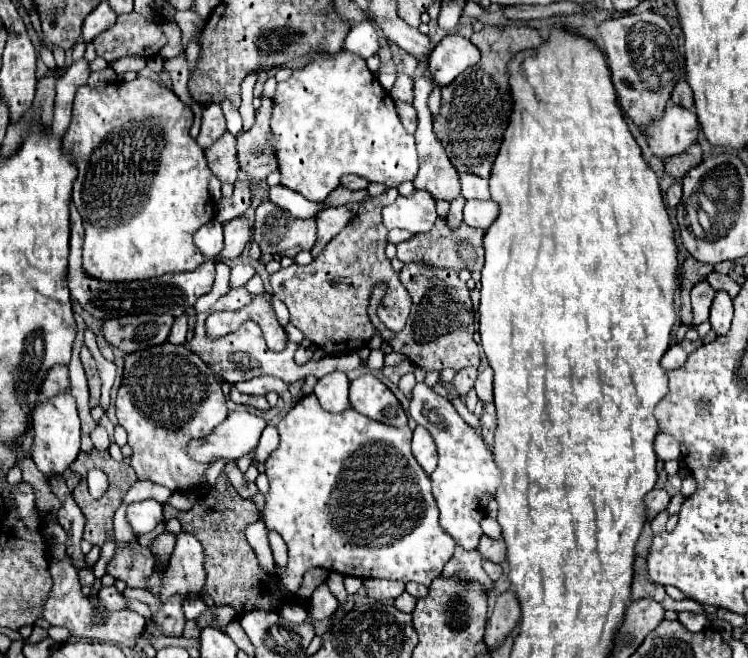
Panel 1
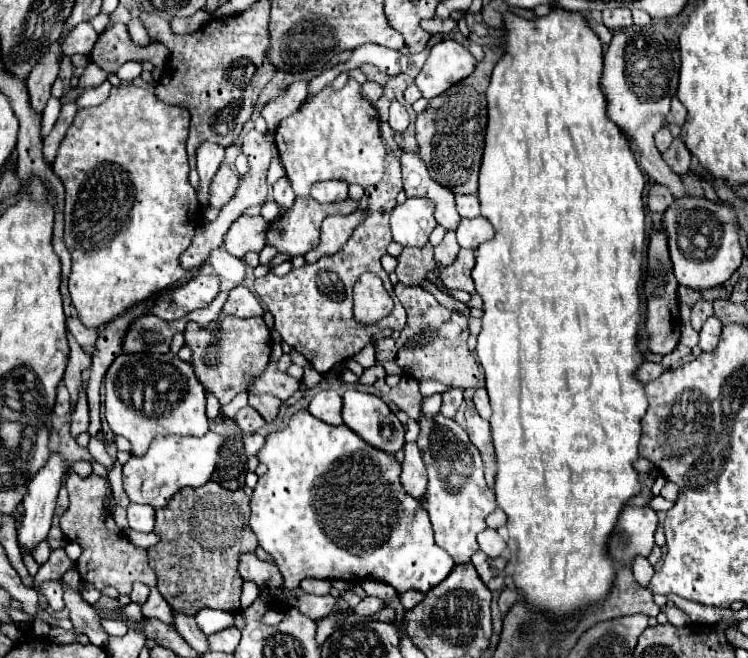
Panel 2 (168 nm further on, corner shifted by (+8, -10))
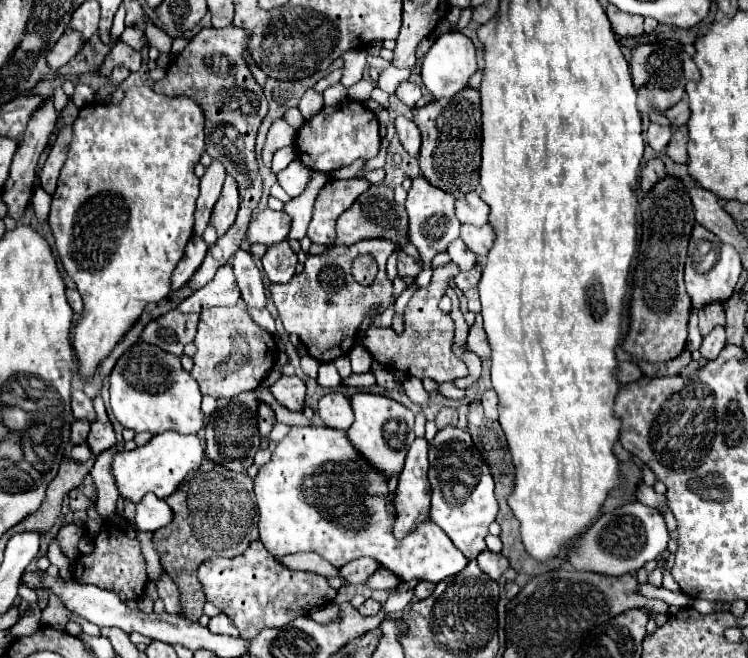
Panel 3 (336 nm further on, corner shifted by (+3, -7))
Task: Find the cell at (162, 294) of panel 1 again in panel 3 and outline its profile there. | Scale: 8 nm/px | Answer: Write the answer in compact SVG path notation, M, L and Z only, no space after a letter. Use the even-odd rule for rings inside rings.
M222 265L214 279L198 289L194 295L184 299L178 305L178 311L182 313L200 313L210 307L232 307L240 299L240 291L236 285L236 277L230 265Z

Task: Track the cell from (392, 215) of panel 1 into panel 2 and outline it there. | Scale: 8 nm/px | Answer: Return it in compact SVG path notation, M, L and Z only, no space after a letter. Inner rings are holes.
M407 198L391 212L391 238L401 246L425 246L431 230L437 226L433 218L433 202L427 198Z

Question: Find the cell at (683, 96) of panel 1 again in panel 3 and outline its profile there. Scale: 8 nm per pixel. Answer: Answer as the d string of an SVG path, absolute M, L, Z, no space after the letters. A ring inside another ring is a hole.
M684 97L684 99L678 101L674 107L666 109L666 111L664 111L664 117L668 117L672 125L684 125L684 123L688 123L688 117L690 117L688 99Z

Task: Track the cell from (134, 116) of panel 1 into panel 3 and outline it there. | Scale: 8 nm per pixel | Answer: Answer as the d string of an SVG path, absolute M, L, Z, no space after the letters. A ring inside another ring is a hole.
M132 87L126 91L126 97L122 103L98 103L98 105L92 103L92 105L82 107L72 129L74 129L74 137L72 137L70 151L68 151L68 161L60 173L58 189L52 195L52 209L50 209L48 225L54 233L56 249L58 249L60 261L64 265L64 271L72 277L78 293L82 295L84 309L82 309L80 321L74 327L72 343L74 343L82 379L92 381L92 377L98 373L98 363L102 363L102 359L106 359L106 355L110 355L110 351L116 347L118 339L122 339L122 335L138 321L144 307L148 303L158 303L160 299L164 299L170 293L172 271L178 265L178 259L182 259L182 251L192 237L192 225L194 225L192 215L194 215L194 207L196 207L196 199L198 199L198 185L200 185L200 179L194 175L194 167L206 151L204 115L202 115L202 109L198 107L198 103L188 97L166 97L166 95L154 93L150 87Z

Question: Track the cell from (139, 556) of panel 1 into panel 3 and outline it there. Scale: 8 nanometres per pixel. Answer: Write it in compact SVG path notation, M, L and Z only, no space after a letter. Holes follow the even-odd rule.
M110 531L110 535L99 533L94 539L94 551L90 555L82 555L74 563L74 579L78 583L98 585L114 593L124 591L126 599L140 599L148 583L148 573L146 573L146 561L140 551L138 539L128 539L122 531Z

